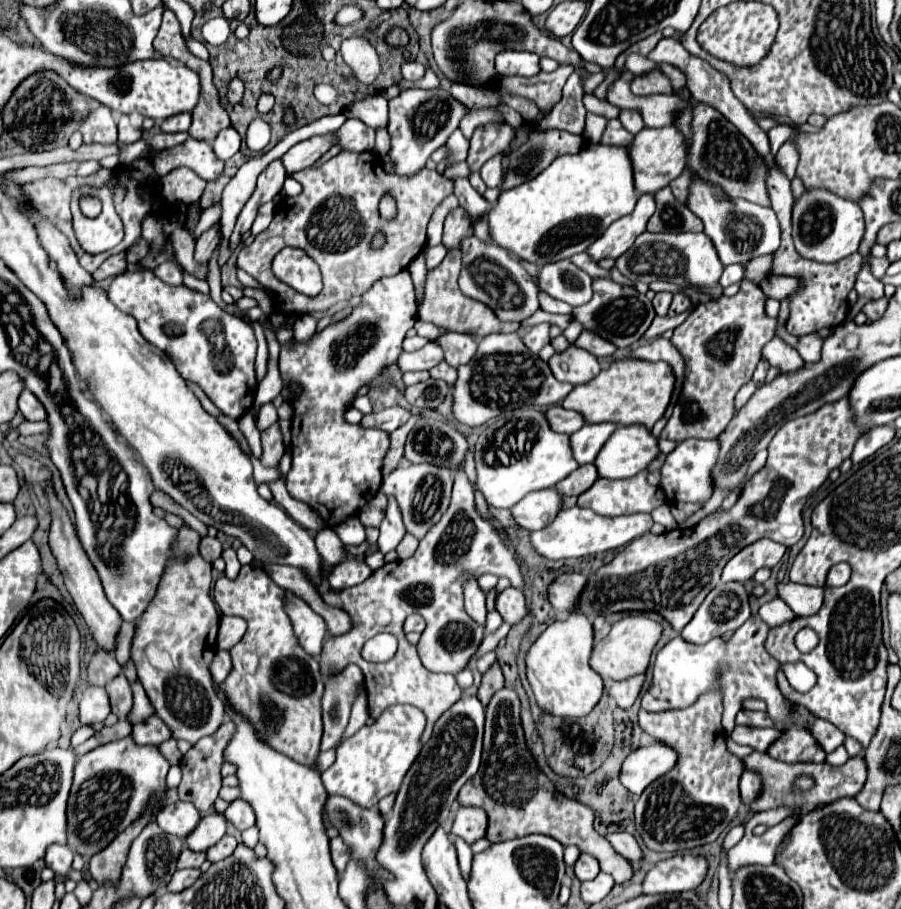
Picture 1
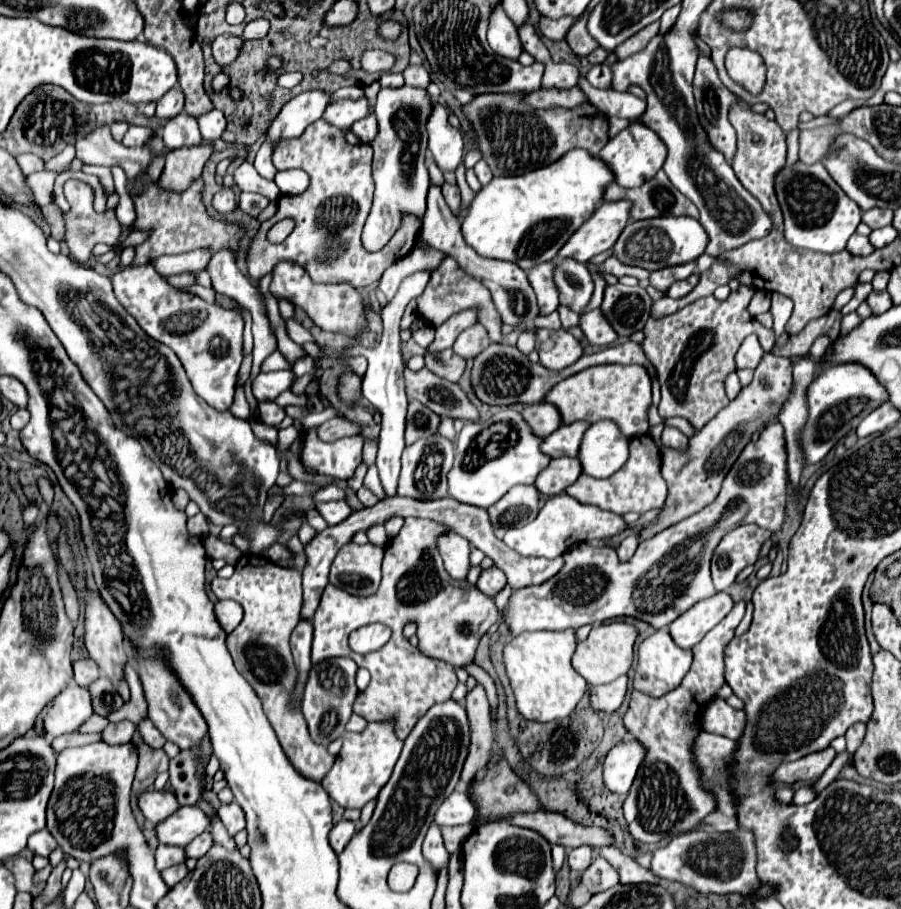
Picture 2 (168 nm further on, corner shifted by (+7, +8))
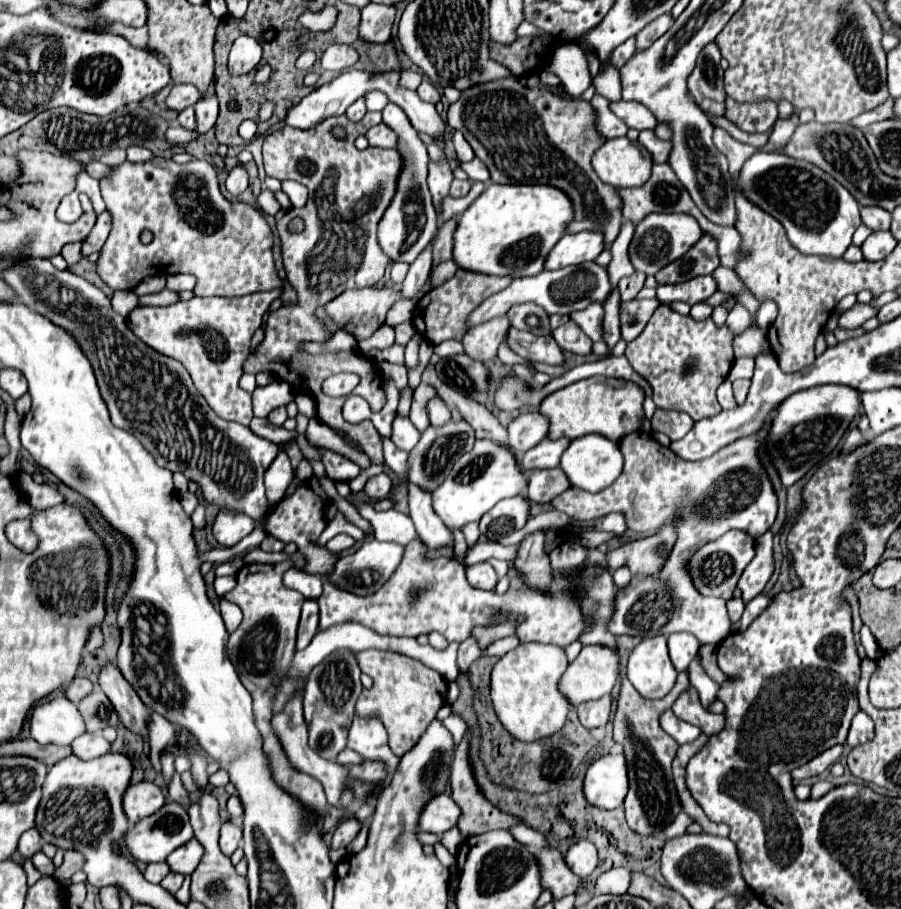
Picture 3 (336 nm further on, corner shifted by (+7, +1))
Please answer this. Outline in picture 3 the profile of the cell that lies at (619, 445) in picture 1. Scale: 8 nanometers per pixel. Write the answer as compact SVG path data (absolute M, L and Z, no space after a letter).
M587 434L583 438L573 440L561 458L561 470L567 474L569 482L587 492L601 492L603 488L611 486L619 478L621 468L623 454L619 450L619 444L611 442L609 438L603 438L601 434Z

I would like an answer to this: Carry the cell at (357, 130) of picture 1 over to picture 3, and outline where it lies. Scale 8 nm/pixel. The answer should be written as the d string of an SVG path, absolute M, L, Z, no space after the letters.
M381 122L373 128L367 130L367 140L369 140L369 146L377 146L377 148L395 148L397 144L397 136L393 130L387 130L387 126Z

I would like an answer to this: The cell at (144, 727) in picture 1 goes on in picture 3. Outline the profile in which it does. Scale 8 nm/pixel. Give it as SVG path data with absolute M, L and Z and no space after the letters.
M83 734L71 744L71 748L73 748L73 754L79 756L81 760L91 760L107 754L111 750L111 744L101 734Z

